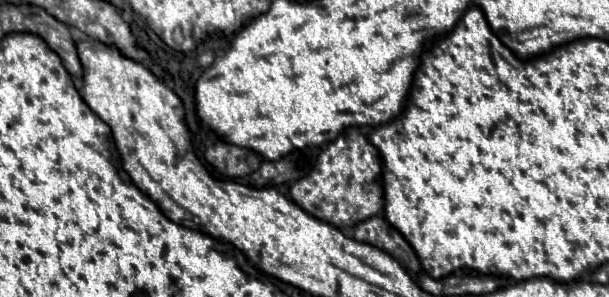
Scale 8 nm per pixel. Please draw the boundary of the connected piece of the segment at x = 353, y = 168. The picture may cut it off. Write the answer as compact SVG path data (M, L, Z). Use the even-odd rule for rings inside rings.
M358 128L344 130L336 140L332 140L318 156L314 170L306 178L296 180L290 188L292 200L302 210L336 228L352 228L362 220L378 216L384 206L382 194L378 150Z

